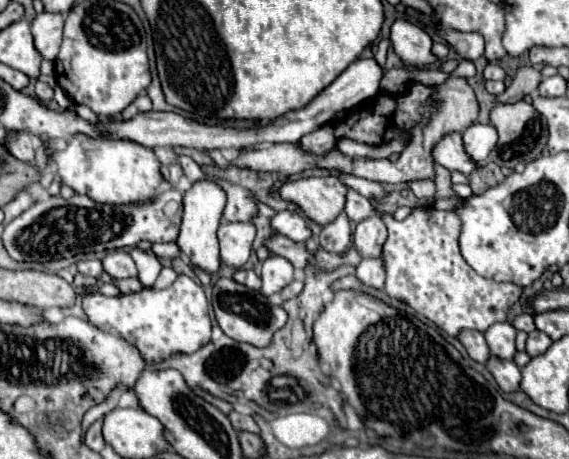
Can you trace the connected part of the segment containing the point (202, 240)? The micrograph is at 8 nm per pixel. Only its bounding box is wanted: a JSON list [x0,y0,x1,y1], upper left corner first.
[178,177,226,273]

